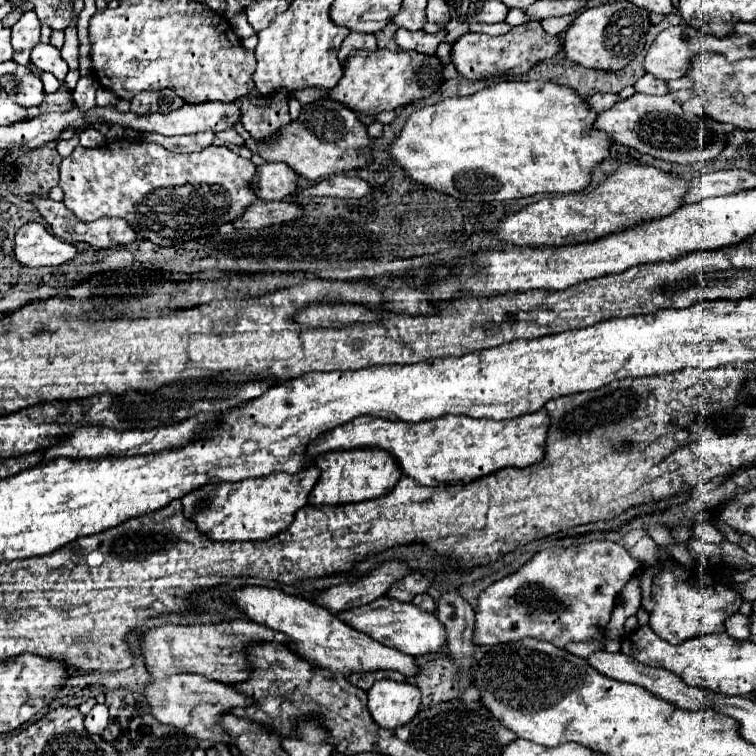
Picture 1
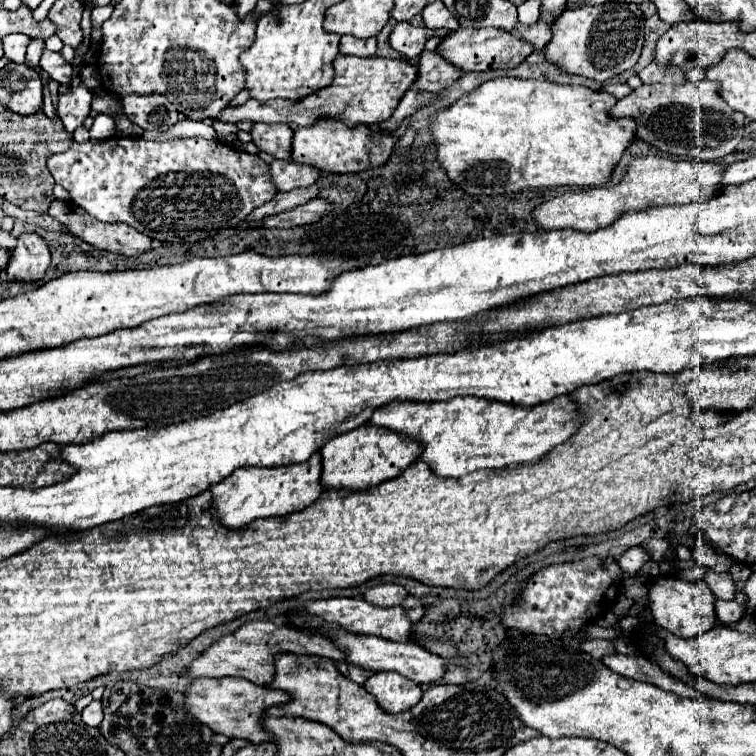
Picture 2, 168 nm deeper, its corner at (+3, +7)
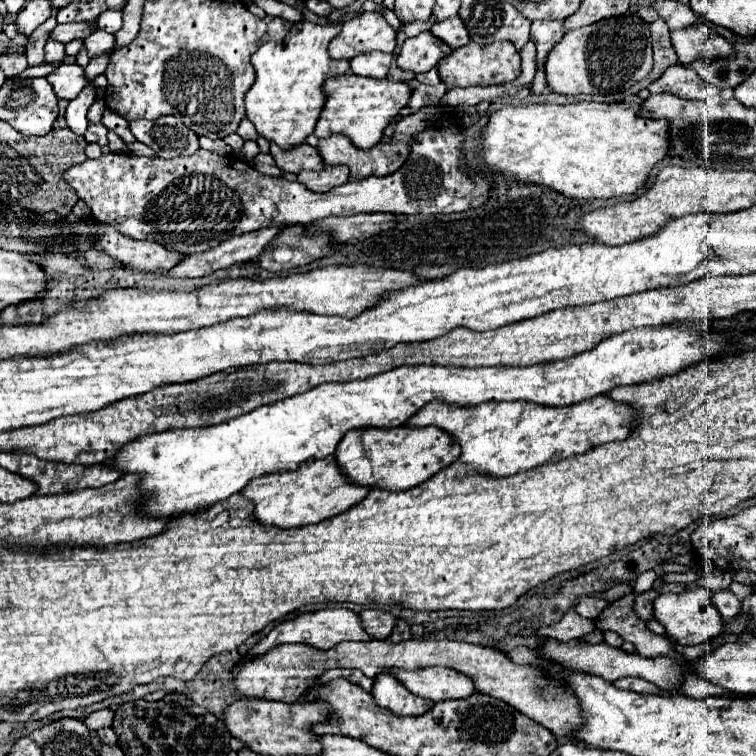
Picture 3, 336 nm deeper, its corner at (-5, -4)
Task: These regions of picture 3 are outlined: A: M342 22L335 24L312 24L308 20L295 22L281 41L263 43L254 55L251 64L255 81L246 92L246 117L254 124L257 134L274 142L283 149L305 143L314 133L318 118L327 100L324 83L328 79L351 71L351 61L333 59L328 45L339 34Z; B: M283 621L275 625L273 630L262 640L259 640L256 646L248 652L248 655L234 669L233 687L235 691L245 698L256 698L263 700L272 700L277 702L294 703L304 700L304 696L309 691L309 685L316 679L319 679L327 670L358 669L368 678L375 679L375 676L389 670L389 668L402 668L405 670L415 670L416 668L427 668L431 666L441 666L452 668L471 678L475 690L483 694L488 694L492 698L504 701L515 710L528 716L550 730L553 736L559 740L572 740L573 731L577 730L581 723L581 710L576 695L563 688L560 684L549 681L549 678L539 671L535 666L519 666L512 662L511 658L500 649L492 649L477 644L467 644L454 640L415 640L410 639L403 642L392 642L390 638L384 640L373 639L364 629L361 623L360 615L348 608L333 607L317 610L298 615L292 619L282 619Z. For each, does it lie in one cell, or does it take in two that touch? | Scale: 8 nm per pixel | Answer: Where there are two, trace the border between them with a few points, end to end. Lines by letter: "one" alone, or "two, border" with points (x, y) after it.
A: one
B: two, border (373, 639), (342, 640), (324, 649), (307, 643), (286, 642), (246, 658)

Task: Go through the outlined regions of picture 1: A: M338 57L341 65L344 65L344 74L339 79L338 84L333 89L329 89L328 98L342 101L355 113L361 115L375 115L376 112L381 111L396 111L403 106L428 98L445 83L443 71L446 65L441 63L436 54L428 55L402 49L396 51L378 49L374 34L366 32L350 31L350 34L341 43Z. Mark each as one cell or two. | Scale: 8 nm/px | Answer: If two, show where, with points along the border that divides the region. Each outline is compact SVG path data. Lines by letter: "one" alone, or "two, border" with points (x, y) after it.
A: two, border (378, 49), (355, 49), (348, 56), (345, 65)

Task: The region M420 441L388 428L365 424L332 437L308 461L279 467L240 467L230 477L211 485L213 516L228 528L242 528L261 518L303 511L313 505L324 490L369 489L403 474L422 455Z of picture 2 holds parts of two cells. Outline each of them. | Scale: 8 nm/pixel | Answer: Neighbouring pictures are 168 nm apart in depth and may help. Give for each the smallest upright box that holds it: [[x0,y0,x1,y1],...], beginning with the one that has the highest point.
[[320,424,423,489],[211,453,325,528]]

